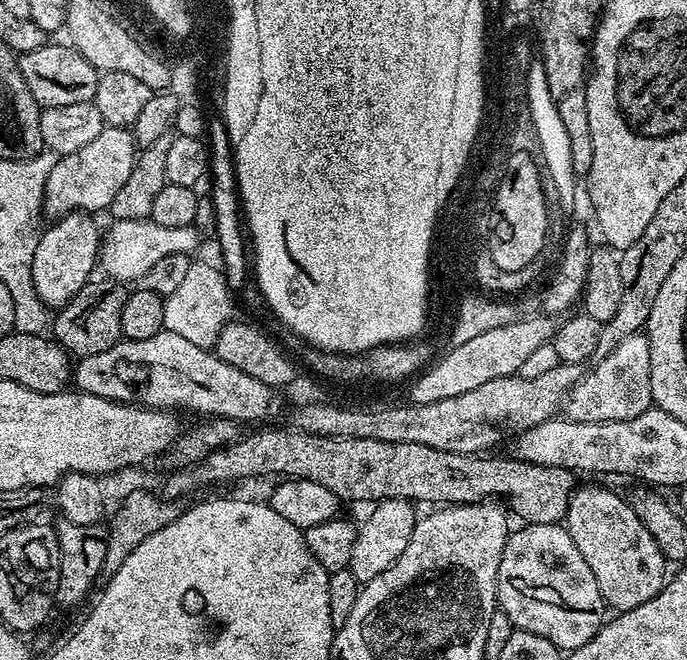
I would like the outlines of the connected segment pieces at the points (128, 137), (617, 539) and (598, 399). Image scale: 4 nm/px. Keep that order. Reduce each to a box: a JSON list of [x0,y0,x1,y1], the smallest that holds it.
[[43,126,138,220],[566,484,666,613],[562,334,653,422]]

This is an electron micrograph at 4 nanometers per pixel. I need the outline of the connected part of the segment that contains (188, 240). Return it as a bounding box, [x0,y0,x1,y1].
[98,218,200,284]

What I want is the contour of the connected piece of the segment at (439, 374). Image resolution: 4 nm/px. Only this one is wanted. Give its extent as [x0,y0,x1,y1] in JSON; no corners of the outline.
[407,315,554,404]

